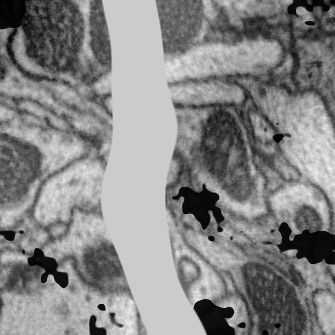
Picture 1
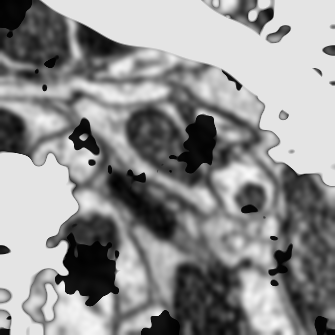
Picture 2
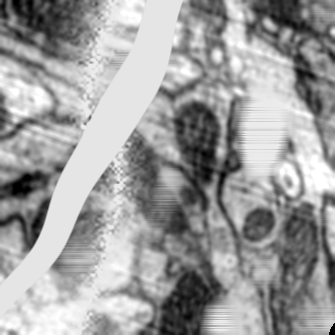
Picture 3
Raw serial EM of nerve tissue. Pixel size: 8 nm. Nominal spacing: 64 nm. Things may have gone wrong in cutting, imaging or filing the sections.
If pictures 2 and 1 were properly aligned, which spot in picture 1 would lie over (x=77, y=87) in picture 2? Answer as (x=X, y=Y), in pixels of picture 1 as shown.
(x=92, y=103)

